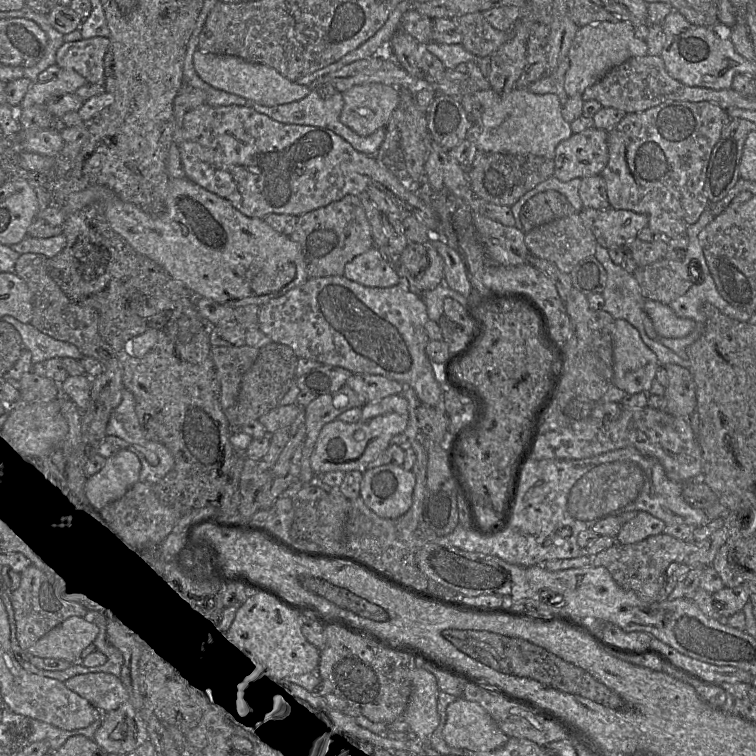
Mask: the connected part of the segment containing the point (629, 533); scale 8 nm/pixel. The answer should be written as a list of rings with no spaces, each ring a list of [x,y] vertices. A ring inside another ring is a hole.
[[[638,511],[637,515],[621,526],[615,537],[616,543],[626,545],[640,542],[650,536],[663,532],[664,522],[653,517],[651,514]]]

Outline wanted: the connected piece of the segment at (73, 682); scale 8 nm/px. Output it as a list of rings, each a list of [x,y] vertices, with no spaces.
[[[108,672],[77,674],[65,685],[102,712],[109,712],[129,701],[130,694],[119,675]]]

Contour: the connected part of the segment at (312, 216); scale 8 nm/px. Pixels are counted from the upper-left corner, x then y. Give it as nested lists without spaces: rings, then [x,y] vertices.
[[[354,195],[299,216],[289,237],[302,248],[309,278],[342,276],[347,263],[375,246],[363,205]]]

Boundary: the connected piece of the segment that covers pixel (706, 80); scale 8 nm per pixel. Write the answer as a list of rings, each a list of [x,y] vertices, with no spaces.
[[[671,10],[662,22],[665,43],[660,57],[667,73],[689,87],[729,90],[735,75],[749,76],[753,66],[739,55],[730,39],[720,38],[713,28],[689,23],[678,11]]]

